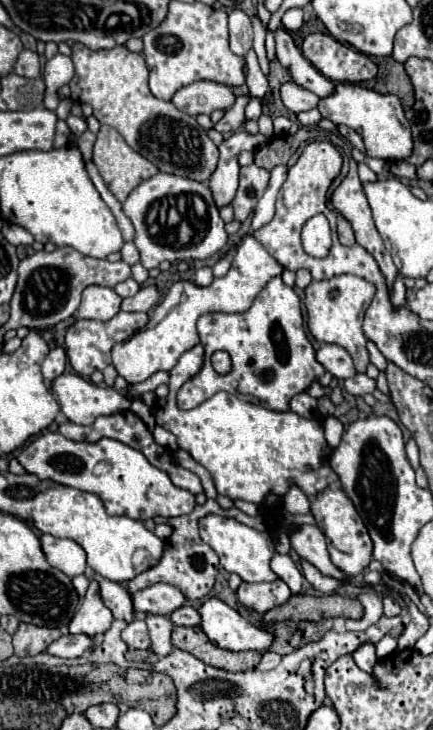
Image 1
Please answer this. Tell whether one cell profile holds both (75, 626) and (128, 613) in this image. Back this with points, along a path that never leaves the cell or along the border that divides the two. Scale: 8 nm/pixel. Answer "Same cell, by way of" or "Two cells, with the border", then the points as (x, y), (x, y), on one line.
Two cells, with the border (92, 577), (94, 577), (99, 582), (103, 603), (105, 603), (105, 605), (111, 610), (114, 620)

